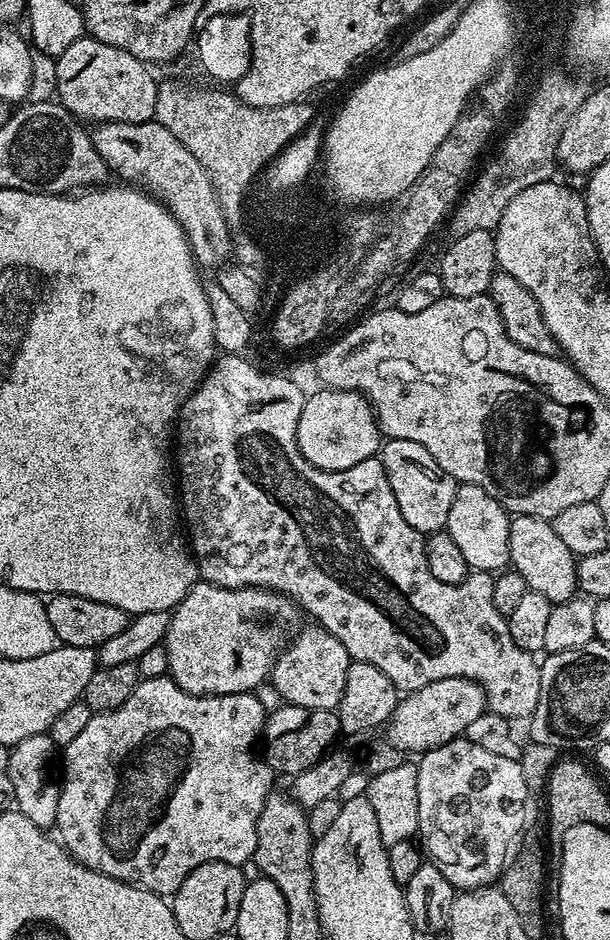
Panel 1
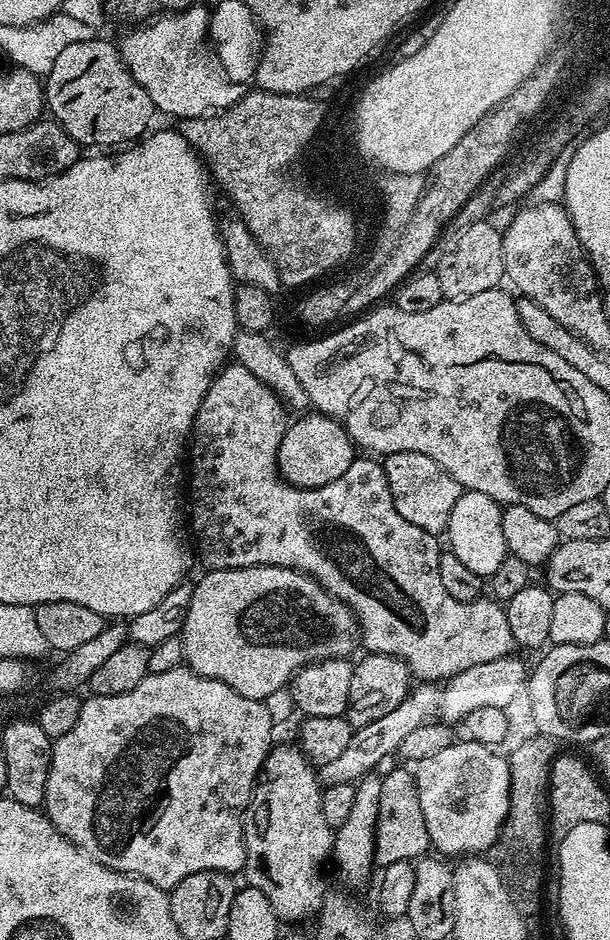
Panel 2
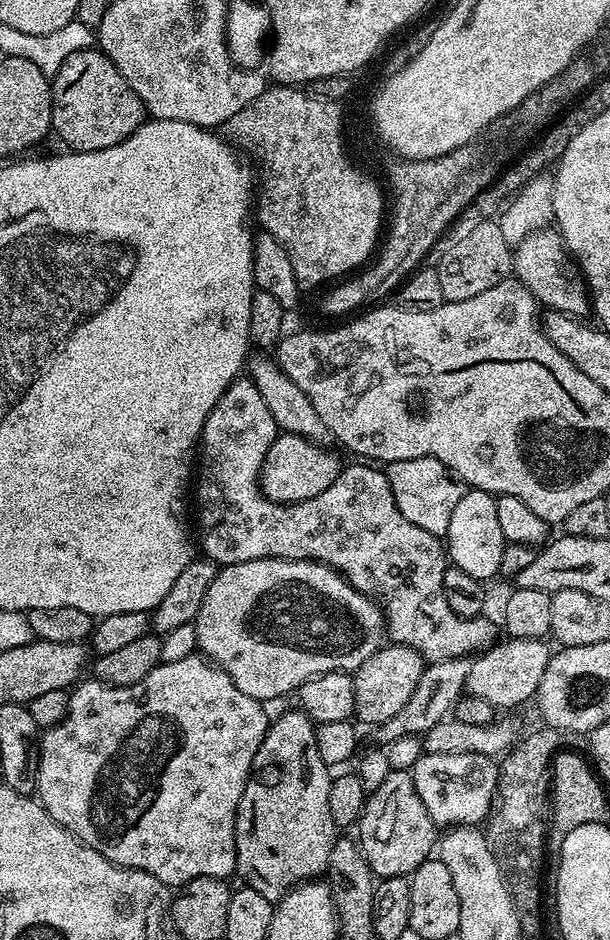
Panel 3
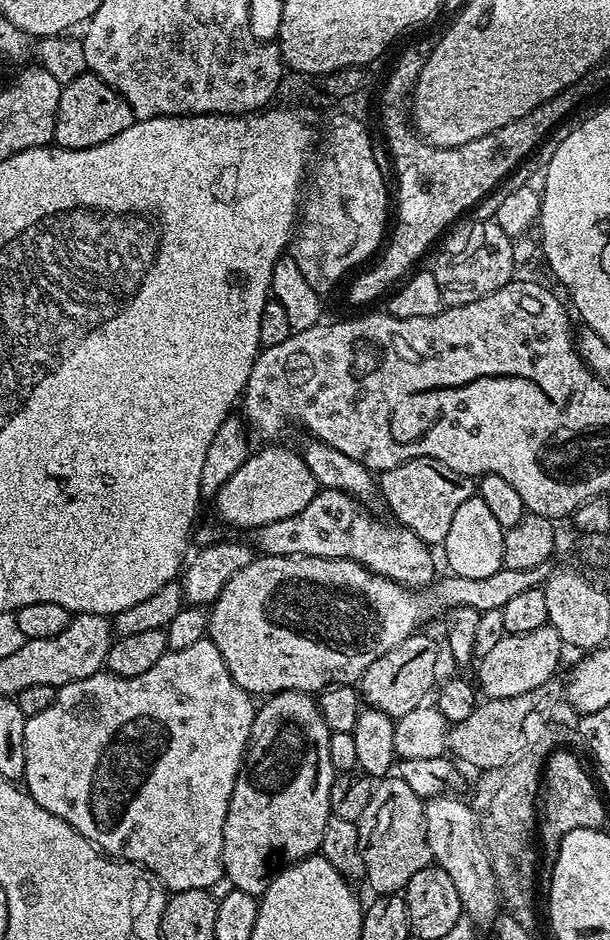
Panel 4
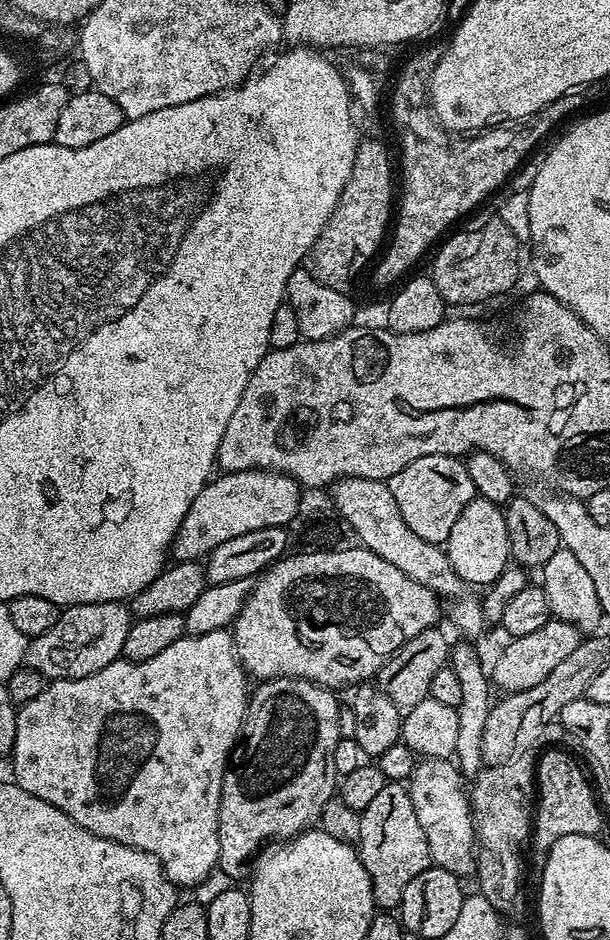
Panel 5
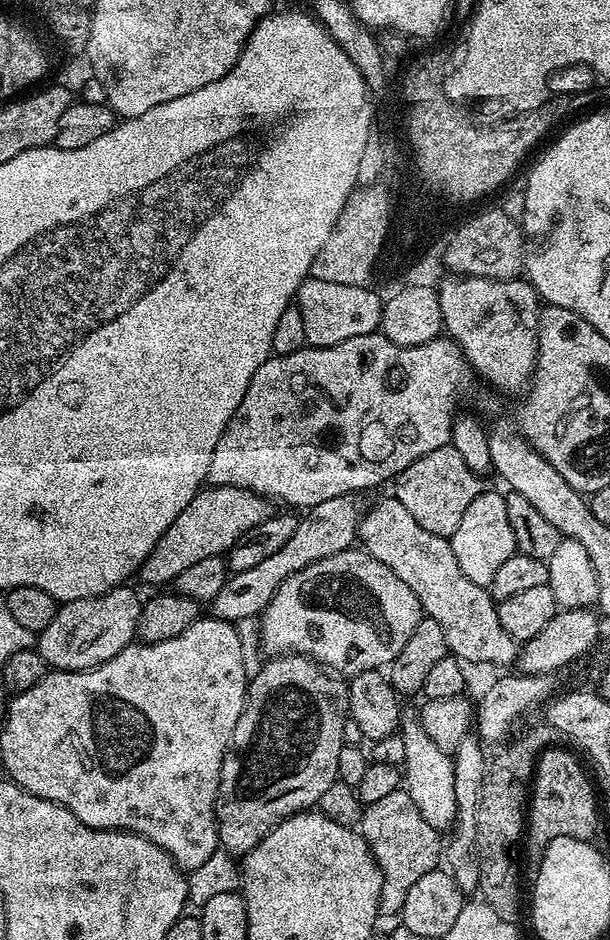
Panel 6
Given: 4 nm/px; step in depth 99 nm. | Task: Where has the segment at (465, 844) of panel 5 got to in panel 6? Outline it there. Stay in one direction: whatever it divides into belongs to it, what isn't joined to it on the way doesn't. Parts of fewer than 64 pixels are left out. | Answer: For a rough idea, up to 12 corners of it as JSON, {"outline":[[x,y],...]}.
{"outline":[[401,715],[403,791],[441,834],[456,822],[453,757]]}

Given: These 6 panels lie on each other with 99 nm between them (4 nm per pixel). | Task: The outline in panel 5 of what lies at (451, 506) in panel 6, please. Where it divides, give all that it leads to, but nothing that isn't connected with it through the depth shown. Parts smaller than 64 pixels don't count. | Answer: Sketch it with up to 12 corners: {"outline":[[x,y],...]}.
{"outline":[[414,458],[386,483],[402,520],[447,545],[477,499],[467,463]]}

